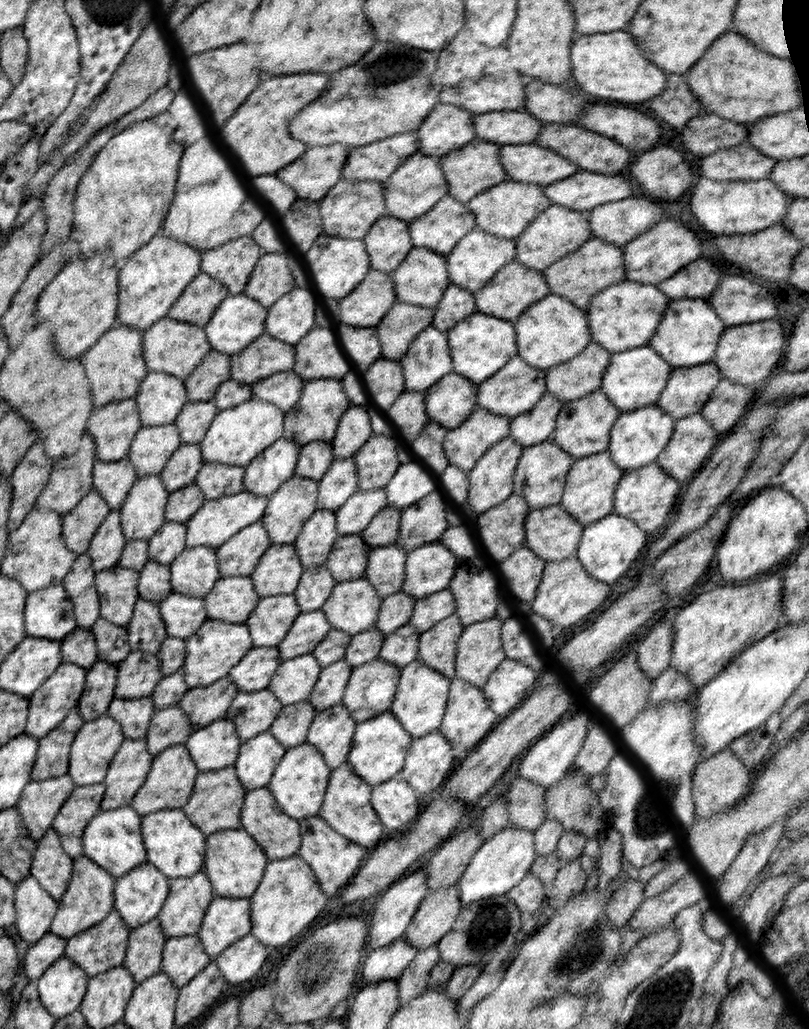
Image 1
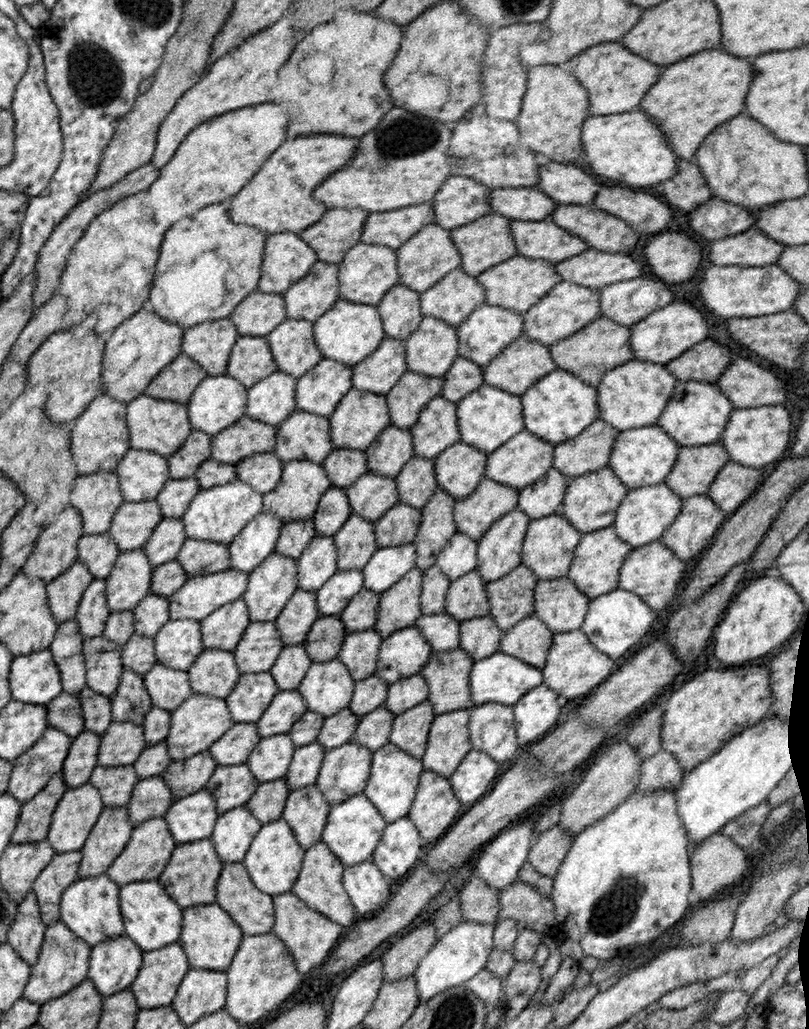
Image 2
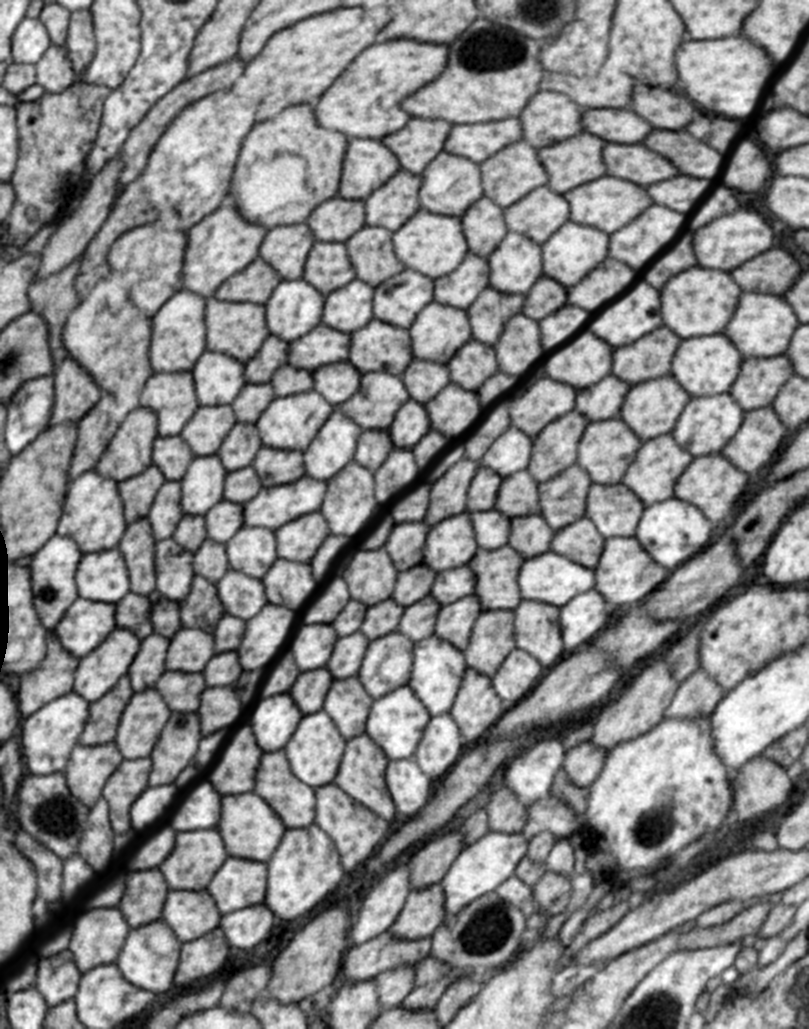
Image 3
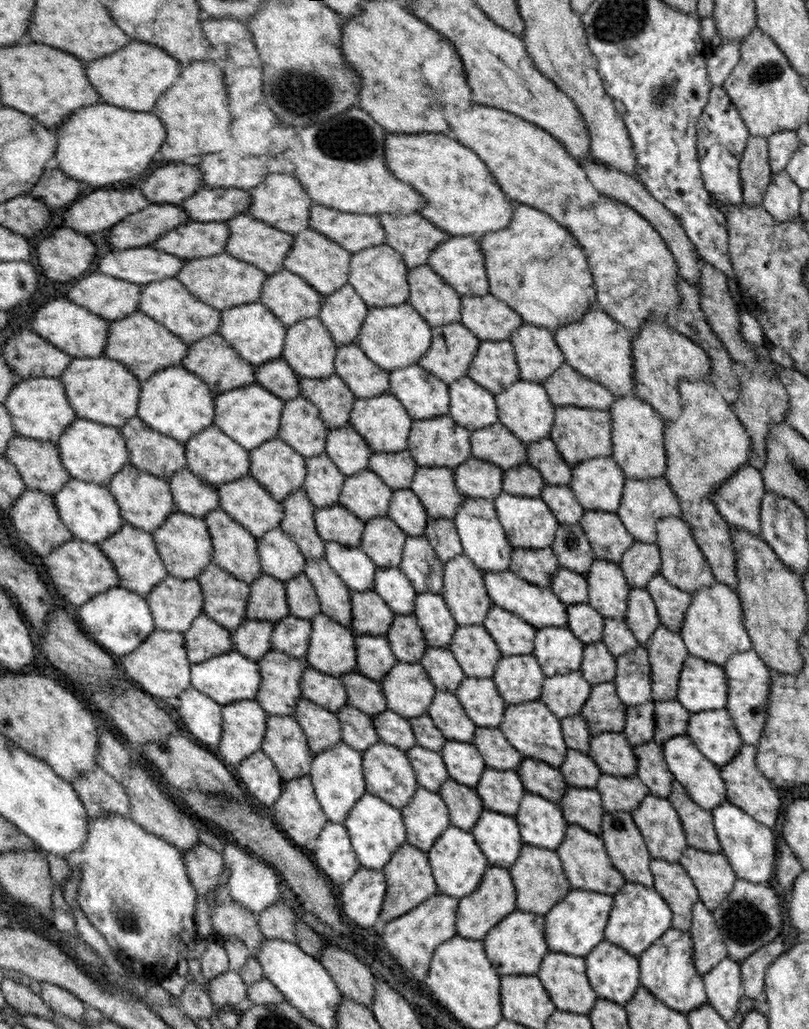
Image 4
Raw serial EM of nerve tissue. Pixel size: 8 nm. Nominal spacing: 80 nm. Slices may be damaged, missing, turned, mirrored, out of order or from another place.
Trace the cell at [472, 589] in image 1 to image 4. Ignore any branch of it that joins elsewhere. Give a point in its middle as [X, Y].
[280, 689]

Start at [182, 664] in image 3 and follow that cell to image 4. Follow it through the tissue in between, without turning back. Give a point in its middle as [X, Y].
[612, 754]

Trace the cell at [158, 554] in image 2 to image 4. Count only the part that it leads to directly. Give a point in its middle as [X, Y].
[573, 550]

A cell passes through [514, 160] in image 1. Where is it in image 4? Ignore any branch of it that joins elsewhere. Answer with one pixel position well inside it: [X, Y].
[204, 239]

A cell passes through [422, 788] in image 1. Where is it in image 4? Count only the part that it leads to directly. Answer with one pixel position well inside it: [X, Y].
[332, 850]

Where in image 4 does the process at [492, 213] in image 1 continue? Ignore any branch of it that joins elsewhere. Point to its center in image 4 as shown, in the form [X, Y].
[220, 281]

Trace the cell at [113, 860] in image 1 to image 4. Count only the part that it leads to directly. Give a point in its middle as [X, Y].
[639, 916]

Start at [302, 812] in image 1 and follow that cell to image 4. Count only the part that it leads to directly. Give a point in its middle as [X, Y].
[457, 865]

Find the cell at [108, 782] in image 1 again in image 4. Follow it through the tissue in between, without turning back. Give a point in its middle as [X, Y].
[625, 849]

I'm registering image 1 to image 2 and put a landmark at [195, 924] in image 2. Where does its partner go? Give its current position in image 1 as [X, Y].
[225, 849]

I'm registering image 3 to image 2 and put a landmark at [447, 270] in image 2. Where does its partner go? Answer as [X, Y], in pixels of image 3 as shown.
[525, 187]

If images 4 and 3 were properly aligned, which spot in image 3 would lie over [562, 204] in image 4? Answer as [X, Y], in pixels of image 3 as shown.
[274, 97]

